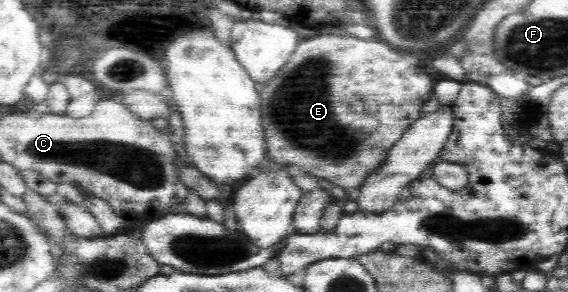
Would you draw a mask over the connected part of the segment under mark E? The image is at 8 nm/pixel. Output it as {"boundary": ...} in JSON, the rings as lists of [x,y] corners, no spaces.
{"boundary":[[[342,31],[328,32],[327,34],[315,35],[305,41],[300,41],[295,48],[294,54],[288,62],[277,72],[274,78],[264,83],[264,90],[259,93],[261,101],[261,125],[265,134],[267,157],[271,162],[280,164],[296,164],[304,168],[304,172],[314,175],[319,179],[325,179],[333,184],[341,186],[346,191],[355,194],[363,180],[384,162],[388,151],[403,137],[404,131],[416,122],[420,116],[420,108],[431,99],[434,86],[432,76],[426,74],[420,68],[420,62],[414,54],[404,54],[400,50],[390,48],[384,40],[359,39],[353,35],[346,35]]]}

